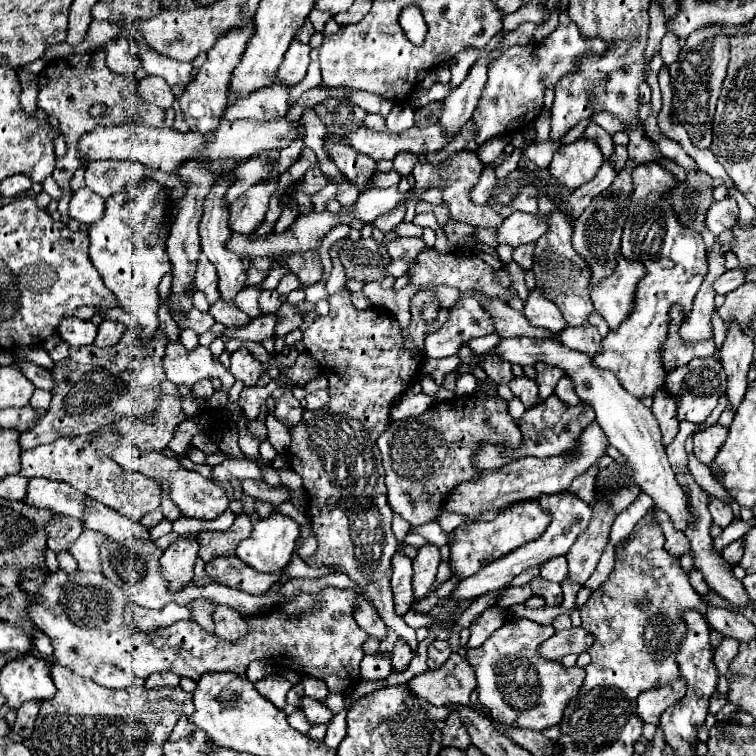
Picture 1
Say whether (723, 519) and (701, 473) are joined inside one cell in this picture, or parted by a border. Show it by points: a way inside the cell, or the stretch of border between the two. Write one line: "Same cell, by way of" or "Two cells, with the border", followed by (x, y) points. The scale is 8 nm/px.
Two cells, with the border (709, 496), (720, 498), (720, 500), (726, 502), (732, 508), (734, 514), (733, 522)

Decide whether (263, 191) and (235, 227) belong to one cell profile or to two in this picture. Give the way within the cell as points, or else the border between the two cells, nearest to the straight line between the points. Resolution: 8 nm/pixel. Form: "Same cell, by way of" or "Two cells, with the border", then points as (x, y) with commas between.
Same cell, by way of (242, 223)

